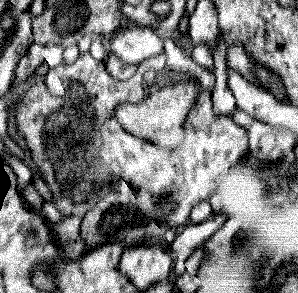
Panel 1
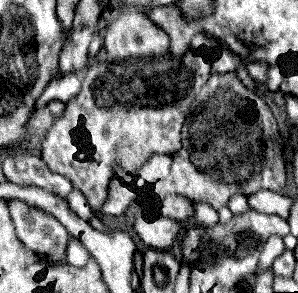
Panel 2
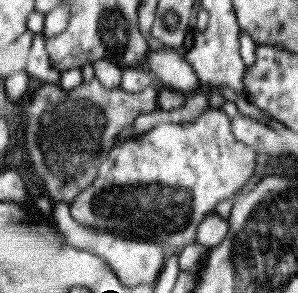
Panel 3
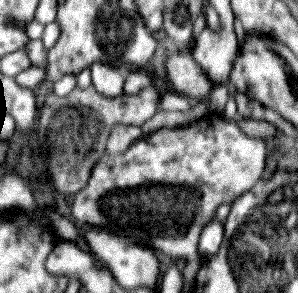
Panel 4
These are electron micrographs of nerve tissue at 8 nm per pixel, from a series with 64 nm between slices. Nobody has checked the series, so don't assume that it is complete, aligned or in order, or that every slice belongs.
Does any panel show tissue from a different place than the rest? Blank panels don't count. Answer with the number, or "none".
none

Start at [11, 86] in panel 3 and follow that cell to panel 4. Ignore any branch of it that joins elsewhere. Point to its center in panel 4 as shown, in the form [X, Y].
[29, 79]

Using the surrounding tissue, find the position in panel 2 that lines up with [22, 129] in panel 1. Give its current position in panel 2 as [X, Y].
[286, 140]

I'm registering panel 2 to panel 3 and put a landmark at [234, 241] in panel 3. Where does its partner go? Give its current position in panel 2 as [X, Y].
[40, 79]

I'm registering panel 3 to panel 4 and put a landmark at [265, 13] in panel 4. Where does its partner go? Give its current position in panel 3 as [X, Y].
[279, 14]

